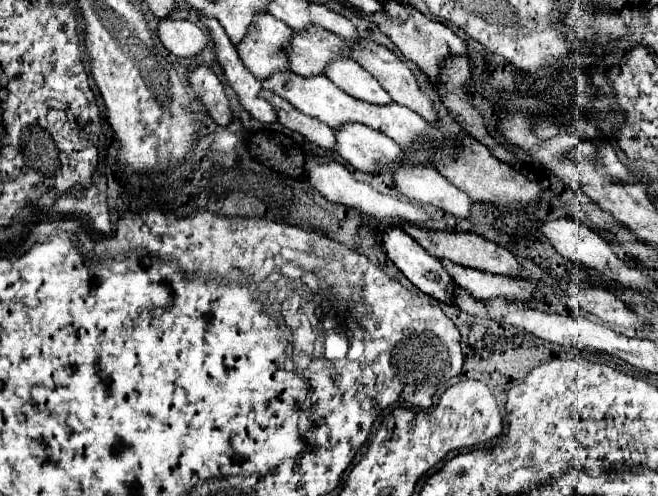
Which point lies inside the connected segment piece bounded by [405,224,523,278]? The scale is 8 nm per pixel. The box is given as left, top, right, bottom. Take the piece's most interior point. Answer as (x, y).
(470, 250)

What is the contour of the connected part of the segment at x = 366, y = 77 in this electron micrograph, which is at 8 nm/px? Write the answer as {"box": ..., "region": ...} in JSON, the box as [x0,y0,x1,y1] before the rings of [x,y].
{"box":[325,60,393,106],"region":[[[337,60],[329,64],[325,76],[331,78],[331,82],[337,84],[343,92],[355,96],[357,100],[371,102],[377,106],[393,104],[391,96],[381,88],[381,84],[367,70],[363,70],[355,60]]]}

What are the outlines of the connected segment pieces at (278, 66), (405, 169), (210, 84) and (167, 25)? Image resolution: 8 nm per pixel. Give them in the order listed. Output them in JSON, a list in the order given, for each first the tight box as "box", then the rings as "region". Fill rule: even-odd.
[{"box":[237,14,291,80],"region":[[[259,14],[253,20],[245,40],[237,46],[243,64],[261,80],[267,80],[275,72],[291,72],[289,68],[289,40],[291,28],[271,14]]]},{"box":[393,164,473,218],"region":[[[403,164],[395,170],[393,180],[395,188],[411,200],[437,206],[457,218],[473,218],[473,200],[435,168]]]},{"box":[189,66,233,126],"region":[[[199,66],[189,72],[189,82],[191,82],[191,88],[195,90],[195,94],[201,98],[209,116],[219,126],[231,124],[231,120],[233,120],[231,100],[225,92],[225,86],[221,84],[221,80],[217,80],[217,76],[209,68]]]},{"box":[159,20,207,58],"region":[[[161,20],[159,22],[159,38],[163,46],[181,58],[193,58],[195,54],[203,52],[207,48],[207,36],[205,32],[189,22],[189,20]]]}]

